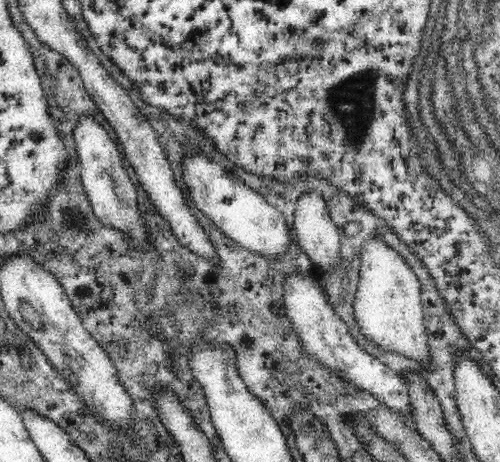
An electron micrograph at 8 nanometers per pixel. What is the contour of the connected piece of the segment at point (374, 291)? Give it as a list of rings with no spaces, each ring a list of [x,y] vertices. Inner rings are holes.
[[[370,236],[362,244],[360,259],[360,278],[356,283],[357,294],[353,308],[362,335],[378,347],[406,355],[422,365],[432,361],[423,323],[420,282],[412,268],[378,236]]]

